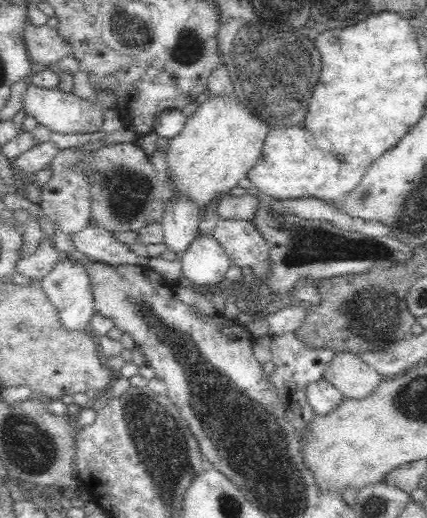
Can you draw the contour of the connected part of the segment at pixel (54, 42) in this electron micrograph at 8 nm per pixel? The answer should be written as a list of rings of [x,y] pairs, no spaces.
[[[27,19],[21,23],[21,44],[34,67],[47,67],[71,53],[71,46],[61,39],[56,28],[35,26]]]

